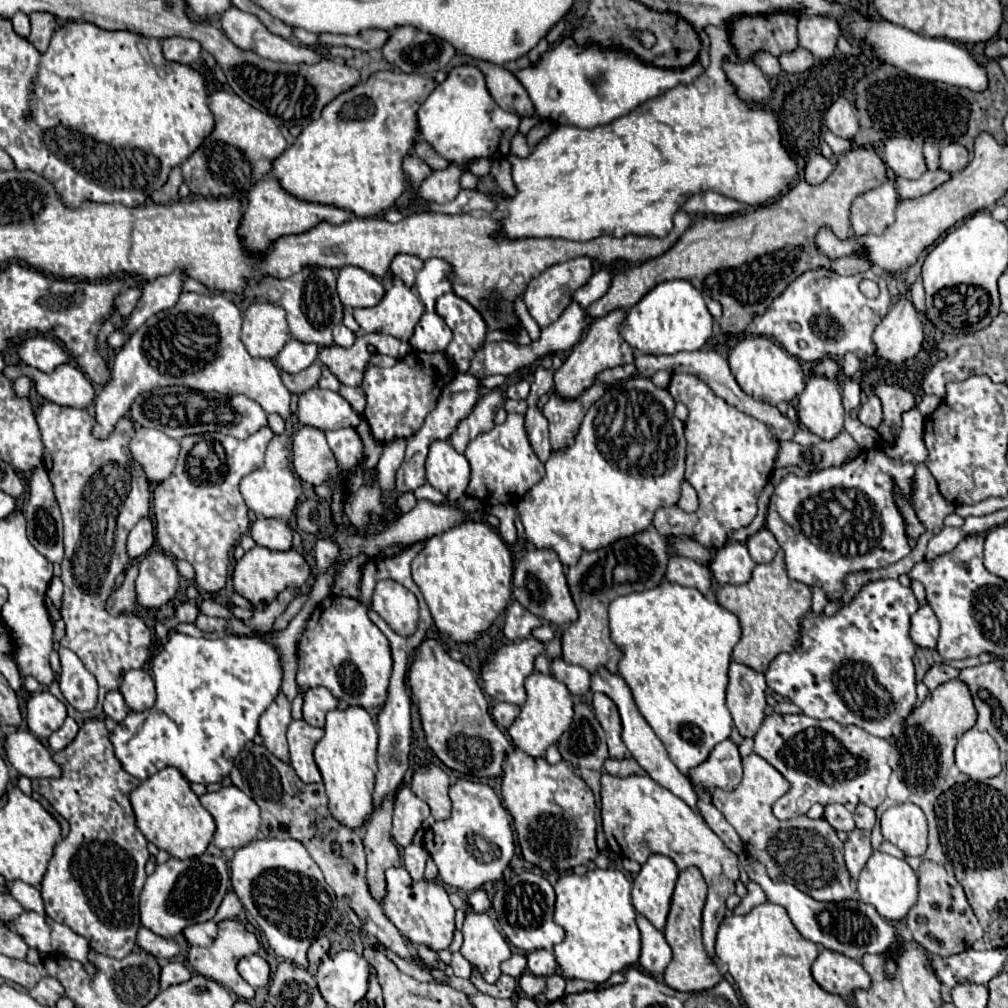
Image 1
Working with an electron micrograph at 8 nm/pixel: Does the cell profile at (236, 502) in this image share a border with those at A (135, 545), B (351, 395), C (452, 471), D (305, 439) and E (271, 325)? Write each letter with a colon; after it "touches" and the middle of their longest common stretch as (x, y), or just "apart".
A: touches (154, 529)
B: apart
C: apart
D: apart
E: apart

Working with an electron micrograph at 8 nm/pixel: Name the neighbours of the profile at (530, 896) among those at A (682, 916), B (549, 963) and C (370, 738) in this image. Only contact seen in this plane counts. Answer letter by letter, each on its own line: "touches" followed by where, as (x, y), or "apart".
A: apart
B: touches (539, 949)
C: apart

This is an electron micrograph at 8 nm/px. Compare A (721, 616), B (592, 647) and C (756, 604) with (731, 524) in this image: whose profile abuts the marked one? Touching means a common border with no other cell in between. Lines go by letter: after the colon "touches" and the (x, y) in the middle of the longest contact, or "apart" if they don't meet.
A: apart
B: touches (682, 537)
C: apart

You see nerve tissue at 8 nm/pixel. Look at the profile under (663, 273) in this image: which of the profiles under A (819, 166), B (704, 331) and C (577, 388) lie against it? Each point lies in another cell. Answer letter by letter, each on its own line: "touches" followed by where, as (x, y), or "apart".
A: touches (823, 180)
B: touches (669, 280)
C: touches (608, 313)

